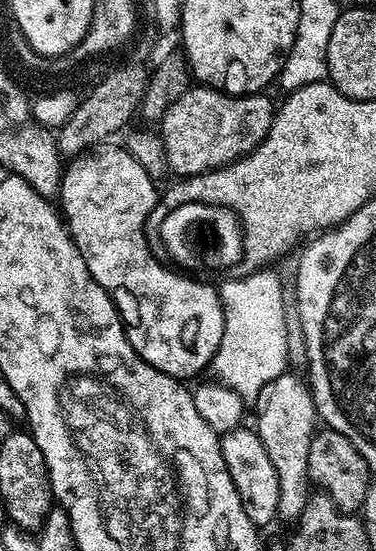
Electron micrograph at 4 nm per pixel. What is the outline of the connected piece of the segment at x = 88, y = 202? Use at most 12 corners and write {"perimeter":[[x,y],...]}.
{"perimeter":[[124,146],[64,168],[60,214],[170,380],[212,364],[218,288],[164,267],[158,184]]}

